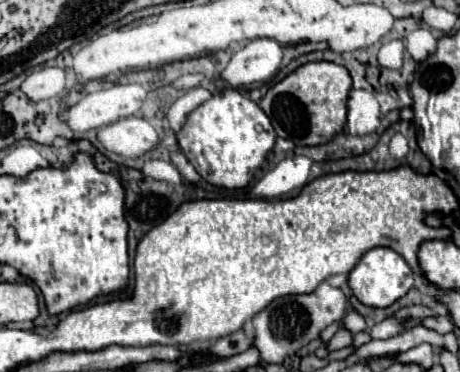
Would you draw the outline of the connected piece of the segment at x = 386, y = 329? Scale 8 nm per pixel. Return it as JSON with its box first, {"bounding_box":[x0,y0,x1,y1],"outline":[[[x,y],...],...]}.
{"bounding_box":[371,319,403,339],"outline":[[[385,319],[381,323],[377,323],[373,329],[371,329],[371,339],[389,339],[389,337],[395,337],[399,335],[403,329],[401,329],[401,321],[399,319]]]}

